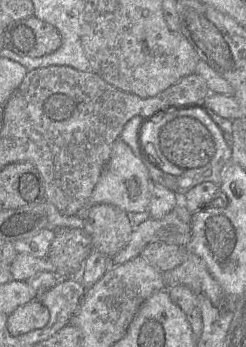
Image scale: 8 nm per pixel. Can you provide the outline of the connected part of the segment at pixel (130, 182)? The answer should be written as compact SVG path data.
M118 137L113 143L110 159L103 169L88 203L76 215L84 219L89 207L101 203L115 205L127 213L148 211L151 182L144 161L136 156L130 146Z

